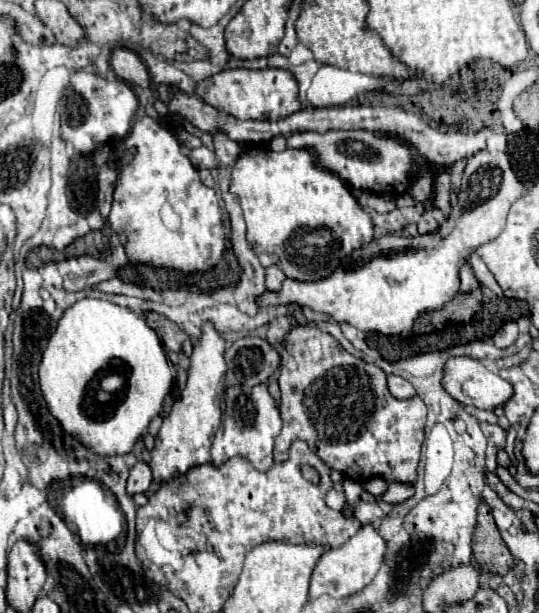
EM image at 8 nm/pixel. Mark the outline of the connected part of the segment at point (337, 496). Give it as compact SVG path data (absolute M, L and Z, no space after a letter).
M331 488L331 490L327 492L327 496L325 496L325 502L327 502L329 508L341 510L341 508L345 506L345 496L343 496L343 492L337 492L337 490Z

